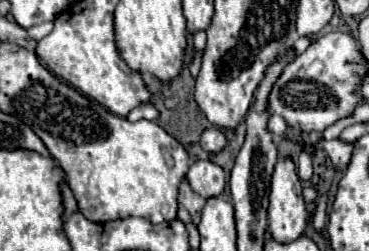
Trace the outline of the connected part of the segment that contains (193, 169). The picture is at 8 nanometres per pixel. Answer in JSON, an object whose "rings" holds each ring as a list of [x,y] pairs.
{"rings":[[[195,161],[189,165],[187,179],[193,185],[193,191],[201,193],[205,199],[219,195],[225,187],[225,173],[213,161]]]}

